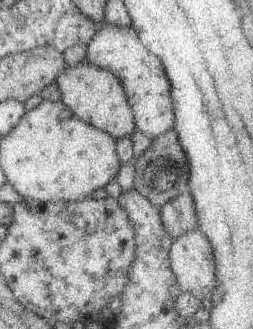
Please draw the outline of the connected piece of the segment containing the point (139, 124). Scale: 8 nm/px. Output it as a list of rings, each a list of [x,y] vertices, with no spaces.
[[[109,23],[97,27],[86,44],[83,60],[92,67],[110,72],[118,80],[130,106],[135,131],[154,139],[164,130],[172,128],[174,116],[170,104],[170,84],[164,76],[162,64],[156,56],[146,52],[131,27],[121,28]]]

